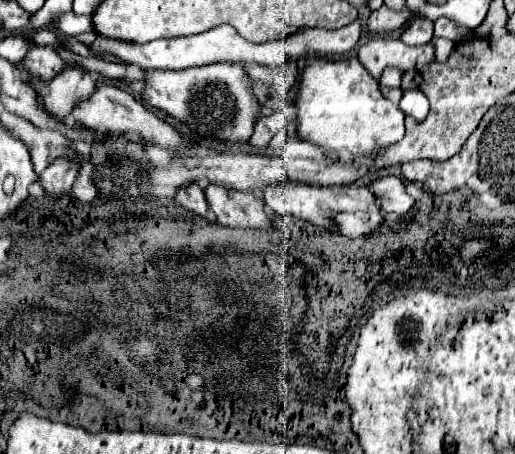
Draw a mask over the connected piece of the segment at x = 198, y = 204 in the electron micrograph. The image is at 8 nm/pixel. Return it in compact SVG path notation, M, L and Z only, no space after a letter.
M190 185L188 189L178 189L176 193L176 201L192 211L194 215L200 215L200 217L208 217L208 203L206 203L206 195L204 191L200 189L200 185Z

